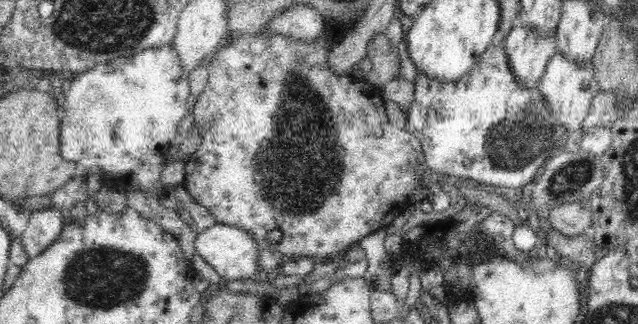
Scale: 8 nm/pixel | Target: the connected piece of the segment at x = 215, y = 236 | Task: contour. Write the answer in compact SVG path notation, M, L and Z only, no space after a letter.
M216 224L200 231L195 239L195 251L205 258L226 281L244 280L255 277L261 271L261 246L247 228Z

